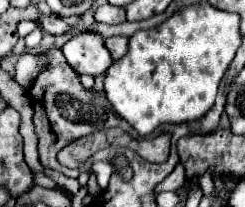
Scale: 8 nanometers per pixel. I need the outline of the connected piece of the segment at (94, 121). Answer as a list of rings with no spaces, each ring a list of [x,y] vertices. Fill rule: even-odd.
[[[51,47],[45,53],[45,63],[43,69],[39,71],[39,75],[35,77],[33,85],[29,87],[29,95],[33,101],[33,123],[35,123],[35,133],[39,137],[39,161],[43,167],[61,171],[67,177],[77,177],[79,173],[61,167],[55,159],[55,155],[59,153],[59,149],[63,149],[67,143],[71,143],[77,137],[95,133],[99,129],[105,127],[123,127],[125,131],[131,131],[131,127],[125,127],[125,121],[113,111],[111,103],[107,101],[107,97],[103,93],[93,93],[87,91],[81,81],[79,75],[69,67],[69,63],[65,61],[65,55],[59,47]]]

